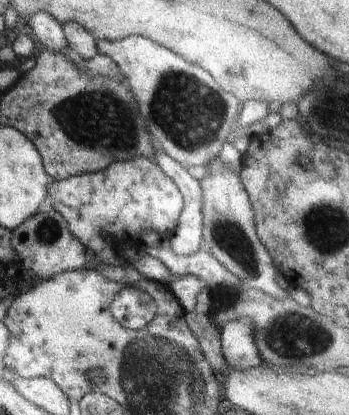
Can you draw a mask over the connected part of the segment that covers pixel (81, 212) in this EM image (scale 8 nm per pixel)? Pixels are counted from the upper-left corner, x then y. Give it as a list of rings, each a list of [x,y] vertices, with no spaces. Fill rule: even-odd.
[[[137,156],[110,163],[97,173],[81,173],[64,180],[51,179],[46,205],[62,215],[71,235],[89,249],[97,261],[125,265],[113,239],[129,245],[129,237],[137,239],[143,229],[153,229],[165,237],[174,235],[184,201],[175,182],[153,160]]]

